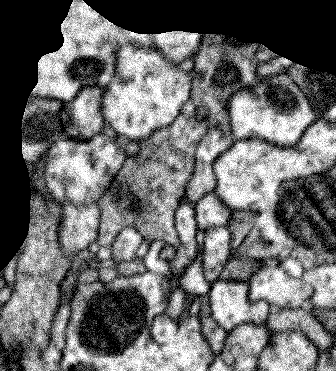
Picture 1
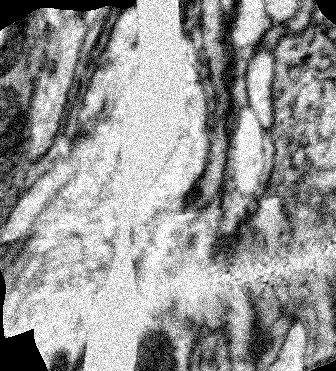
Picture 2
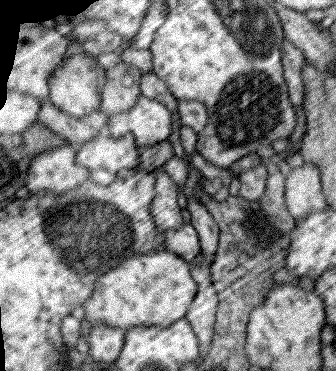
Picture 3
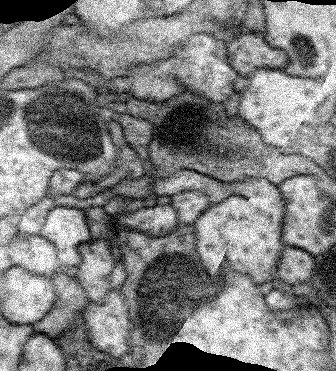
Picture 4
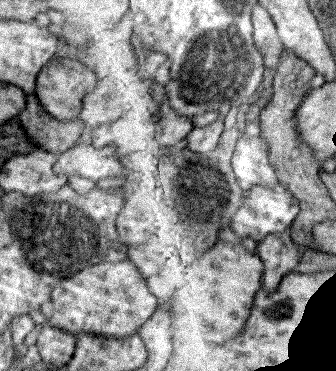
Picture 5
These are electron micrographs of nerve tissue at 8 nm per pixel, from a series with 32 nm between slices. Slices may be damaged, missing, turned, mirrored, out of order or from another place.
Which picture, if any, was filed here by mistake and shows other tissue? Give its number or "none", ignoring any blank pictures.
2

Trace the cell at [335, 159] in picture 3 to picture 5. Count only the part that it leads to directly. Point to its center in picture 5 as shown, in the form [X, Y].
[296, 171]

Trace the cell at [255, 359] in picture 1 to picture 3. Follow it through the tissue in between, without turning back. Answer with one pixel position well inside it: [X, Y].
[121, 94]

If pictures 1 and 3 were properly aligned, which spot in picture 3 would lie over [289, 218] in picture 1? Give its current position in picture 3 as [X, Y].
[119, 222]

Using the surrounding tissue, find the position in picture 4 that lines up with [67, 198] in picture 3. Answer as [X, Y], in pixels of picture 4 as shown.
[135, 316]

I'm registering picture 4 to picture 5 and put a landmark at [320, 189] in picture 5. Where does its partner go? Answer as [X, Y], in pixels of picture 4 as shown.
[182, 14]

